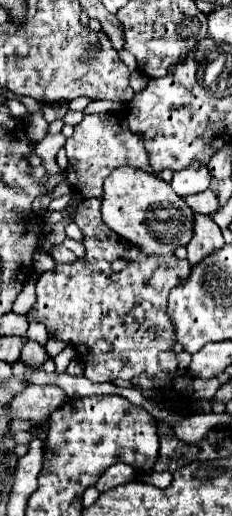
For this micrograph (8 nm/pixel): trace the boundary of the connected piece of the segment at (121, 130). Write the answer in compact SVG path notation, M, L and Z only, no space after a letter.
M113 113L85 115L85 119L79 125L75 125L73 135L67 139L65 151L67 151L67 159L69 159L67 171L73 171L73 173L81 171L81 189L77 189L77 191L83 197L101 197L105 177L121 165L131 165L141 171L153 173L149 155L143 145L143 137L133 131L129 135L129 125L125 123L125 119L119 115L113 115Z

